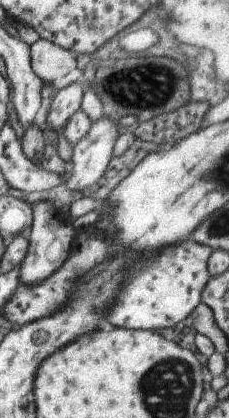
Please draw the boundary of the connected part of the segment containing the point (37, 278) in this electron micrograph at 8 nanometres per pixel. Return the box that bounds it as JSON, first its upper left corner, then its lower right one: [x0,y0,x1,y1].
[19,201,75,285]

